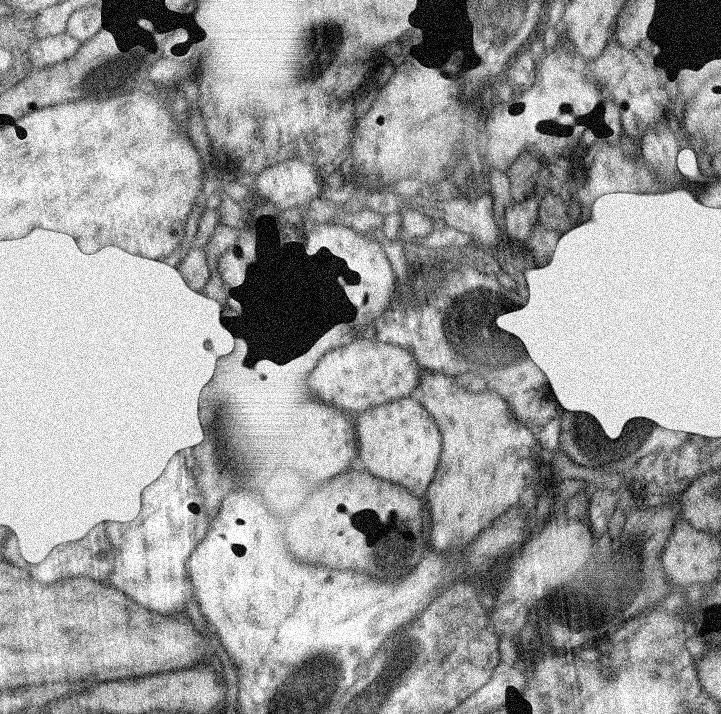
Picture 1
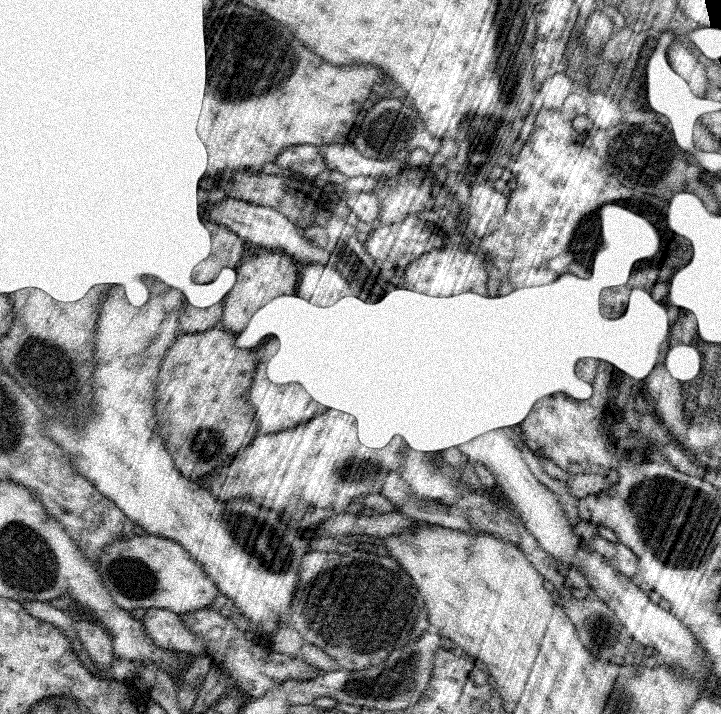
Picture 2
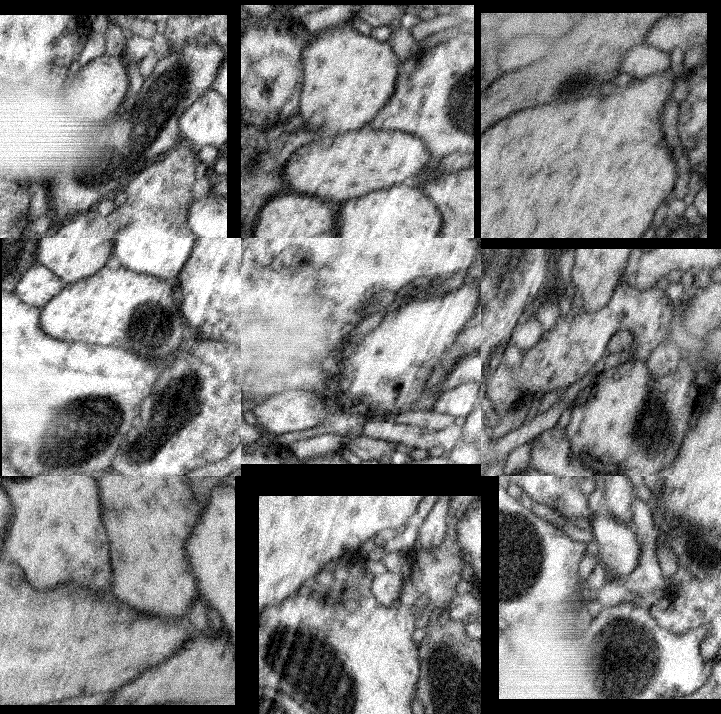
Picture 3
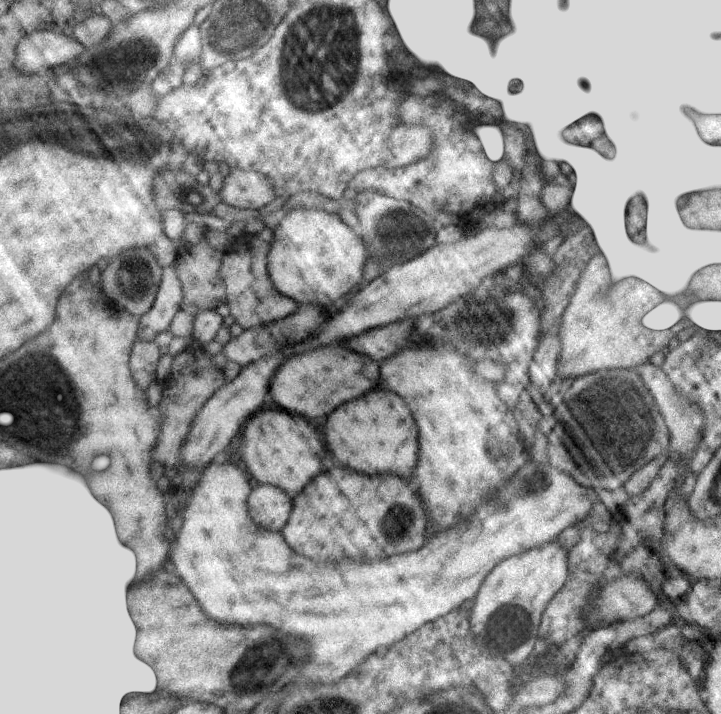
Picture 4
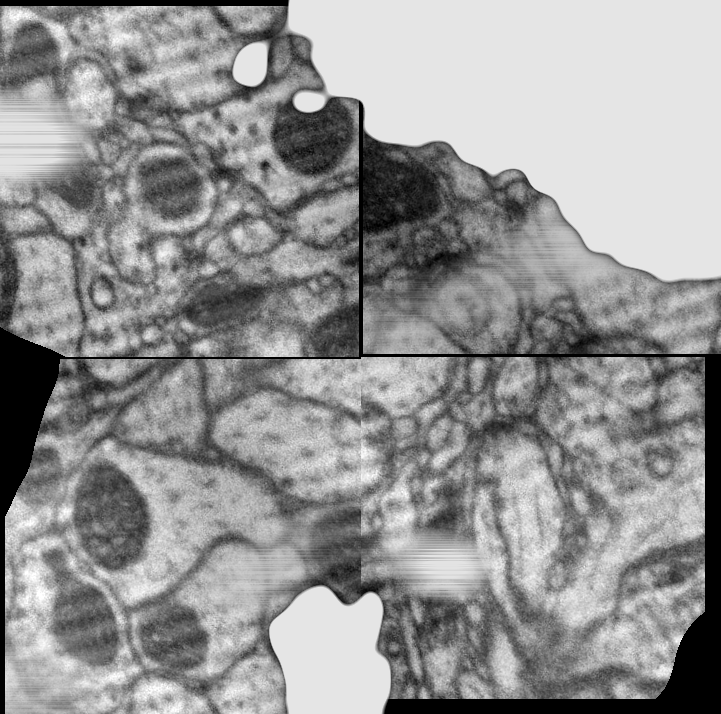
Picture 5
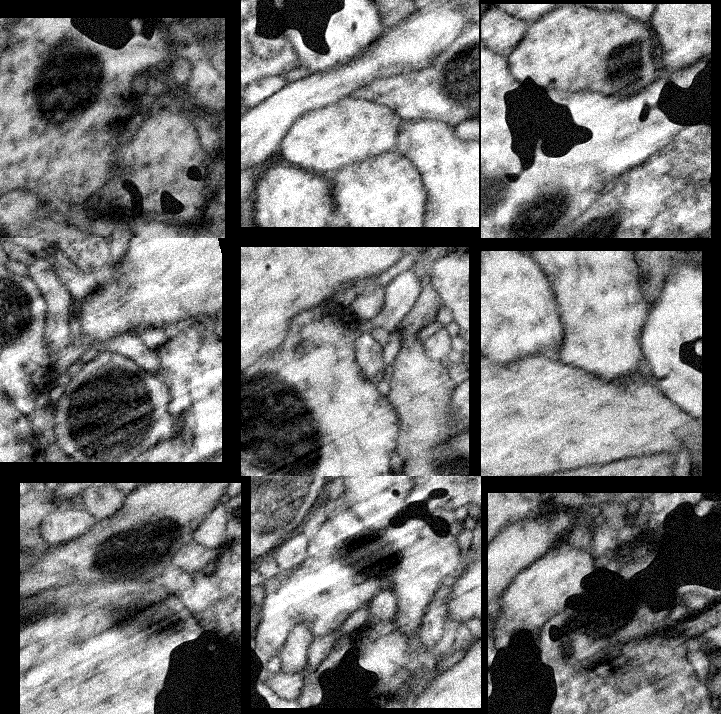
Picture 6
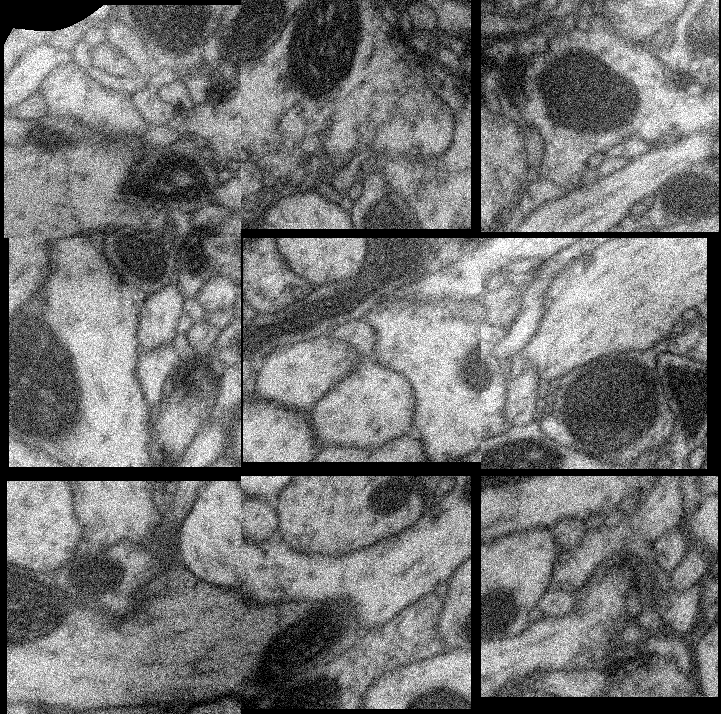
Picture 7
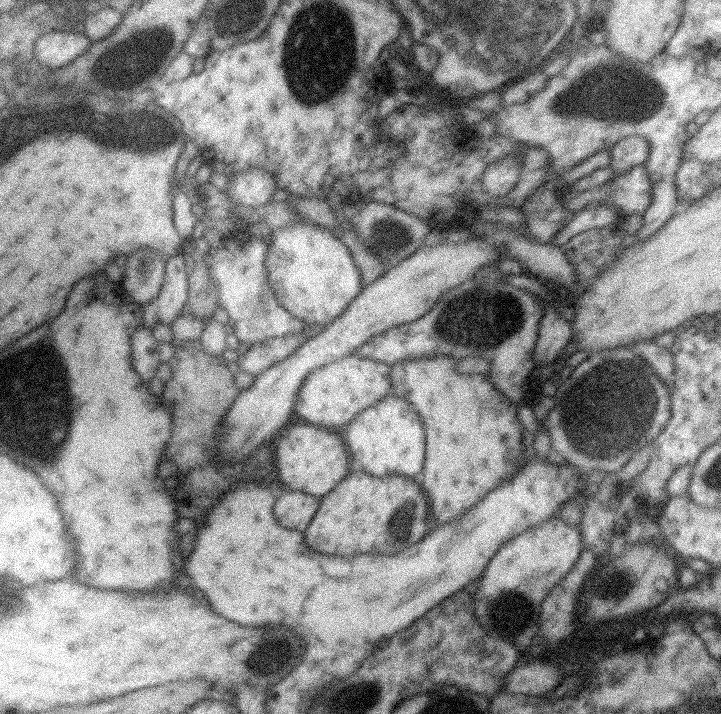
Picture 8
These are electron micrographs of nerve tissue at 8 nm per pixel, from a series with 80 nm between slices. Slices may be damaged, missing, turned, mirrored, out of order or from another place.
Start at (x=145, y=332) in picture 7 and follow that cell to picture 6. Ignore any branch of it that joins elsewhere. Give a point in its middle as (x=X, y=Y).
(x=400, y=294)

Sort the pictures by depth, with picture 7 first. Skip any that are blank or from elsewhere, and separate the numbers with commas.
7, 2, 4, 8, 6, 1, 3, 5

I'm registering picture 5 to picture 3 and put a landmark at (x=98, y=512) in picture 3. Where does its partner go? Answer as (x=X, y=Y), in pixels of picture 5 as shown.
(x=346, y=404)

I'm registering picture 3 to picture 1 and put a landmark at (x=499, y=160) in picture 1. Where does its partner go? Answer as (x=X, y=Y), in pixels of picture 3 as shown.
(x=498, y=408)

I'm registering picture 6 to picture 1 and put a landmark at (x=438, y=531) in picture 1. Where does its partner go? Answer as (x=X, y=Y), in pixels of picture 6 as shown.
(x=669, y=59)

